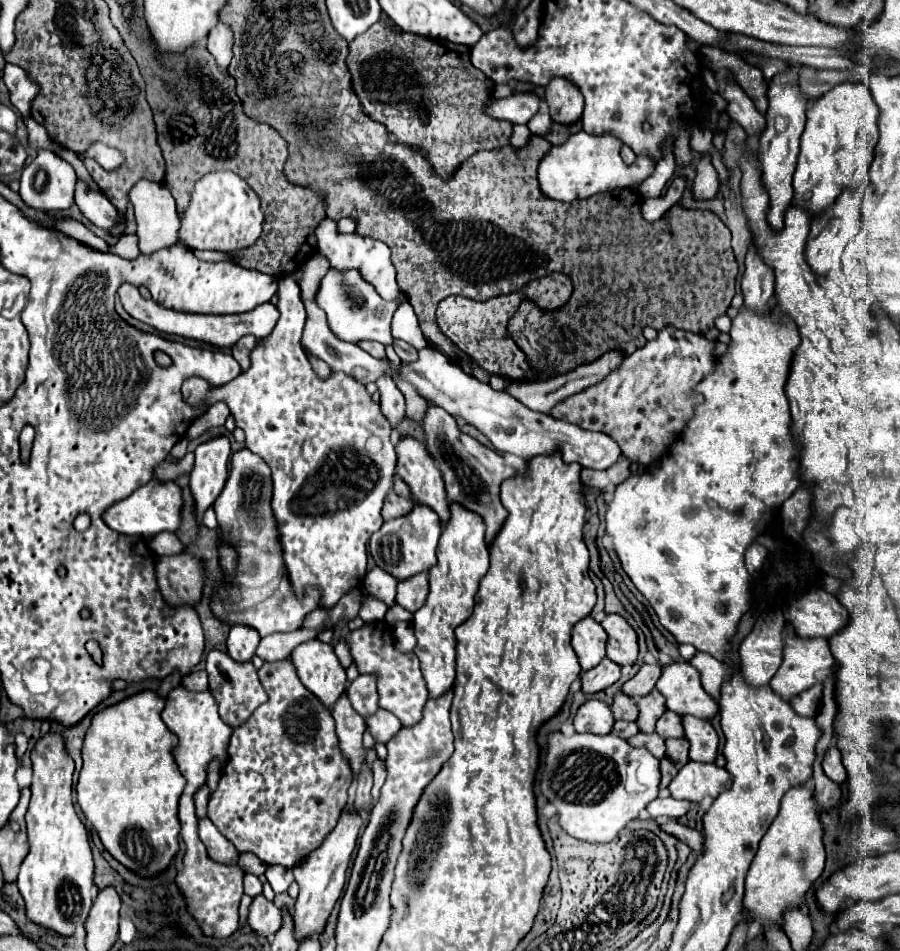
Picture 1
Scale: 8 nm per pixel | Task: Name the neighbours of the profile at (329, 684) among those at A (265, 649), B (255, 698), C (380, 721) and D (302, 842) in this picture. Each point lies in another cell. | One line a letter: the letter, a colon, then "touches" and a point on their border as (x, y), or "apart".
A: touches (300, 644)
B: apart
C: apart
D: touches (307, 688)

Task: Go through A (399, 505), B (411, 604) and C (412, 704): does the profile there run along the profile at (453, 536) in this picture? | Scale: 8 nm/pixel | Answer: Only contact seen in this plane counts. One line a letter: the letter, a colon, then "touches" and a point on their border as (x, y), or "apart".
A: apart
B: touches (427, 593)
C: touches (421, 674)

